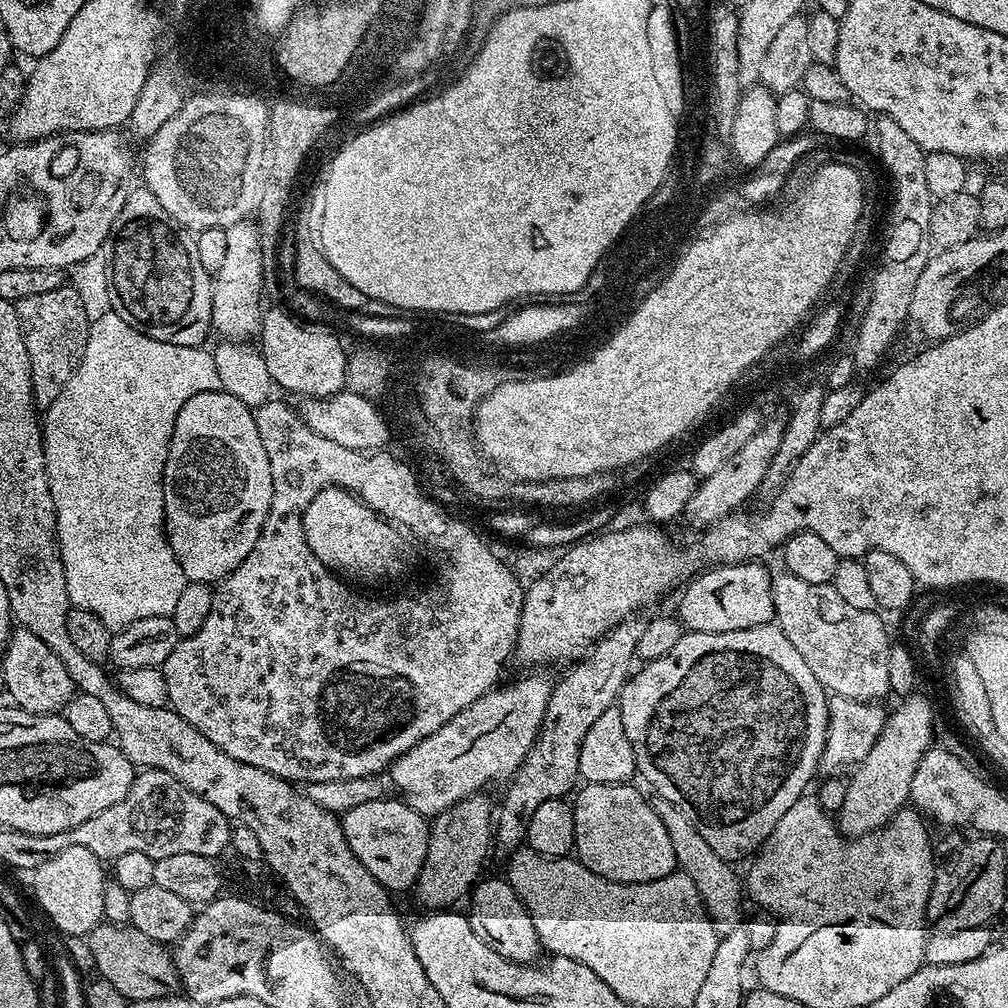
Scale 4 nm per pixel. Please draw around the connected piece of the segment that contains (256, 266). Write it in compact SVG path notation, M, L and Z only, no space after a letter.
M251 219L234 222L224 229L224 233L226 258L222 261L222 270L214 274L212 286L212 328L220 338L248 342L259 333L262 319L260 291L266 287L262 266L262 242L259 241L259 230Z

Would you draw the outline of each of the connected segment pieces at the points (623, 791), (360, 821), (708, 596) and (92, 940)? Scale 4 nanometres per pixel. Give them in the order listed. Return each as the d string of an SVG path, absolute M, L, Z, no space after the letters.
M585 783L580 793L575 793L574 830L576 831L575 855L580 863L585 864L594 874L619 884L645 884L658 878L666 878L677 871L674 858L674 846L670 846L670 837L666 834L666 826L662 826L662 818L652 809L651 803L639 792L626 784L590 784Z
M403 799L371 800L362 802L362 806L354 806L354 810L343 813L342 823L344 837L354 850L358 862L370 870L370 874L389 893L404 892L413 887L426 858L428 849L429 821L419 816Z
M760 562L722 564L707 570L709 572L702 573L700 577L689 579L688 589L680 596L678 619L687 631L729 632L773 623L776 614L772 597L774 576Z
M101 922L88 933L86 939L102 978L106 978L106 982L111 982L118 989L118 994L122 994L129 1002L170 996L181 987L180 972L176 969L173 953L165 945L159 944L157 940L146 938L142 930L123 924Z

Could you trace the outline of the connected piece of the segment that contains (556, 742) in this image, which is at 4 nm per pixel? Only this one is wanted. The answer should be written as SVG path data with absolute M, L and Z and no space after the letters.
M644 614L627 616L621 624L614 626L587 649L586 654L569 667L573 668L561 680L557 679L553 683L550 702L546 706L536 741L526 754L522 766L512 775L504 801L498 804L498 815L494 820L497 841L519 845L527 837L528 823L530 818L534 818L534 810L538 810L542 802L559 800L567 797L568 791L573 791L572 783L577 783L580 774L578 754L582 738L586 738L590 726L594 726L594 718L599 718L619 701L620 692L633 671L632 660L636 656L638 637L642 635L642 630L646 630L648 622L649 617Z

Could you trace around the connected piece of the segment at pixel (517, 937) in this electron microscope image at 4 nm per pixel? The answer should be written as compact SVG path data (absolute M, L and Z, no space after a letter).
M481 879L473 887L470 893L472 905L466 908L466 915L474 934L490 946L502 958L513 960L519 964L530 964L537 959L536 956L542 952L542 945L538 934L534 930L534 922L527 910L524 909L524 903L520 901L520 895L512 889L507 879L500 880Z

